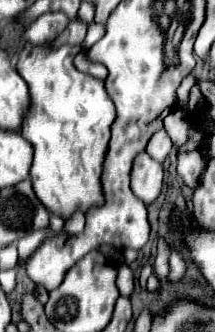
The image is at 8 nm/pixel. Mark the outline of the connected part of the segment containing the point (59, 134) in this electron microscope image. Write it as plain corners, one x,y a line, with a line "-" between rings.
27,43
21,47
19,61
17,61
17,71
27,81
31,93
31,109
23,121
21,135
35,149
35,159
31,167
33,191
49,213
55,213
65,221
77,211
87,213
91,207
99,207
105,203
101,175
103,175
103,163
111,139
111,125
115,121
115,105
105,91
105,83
87,73
79,73
73,67
73,57
79,51
81,47
51,49
49,43
45,45

